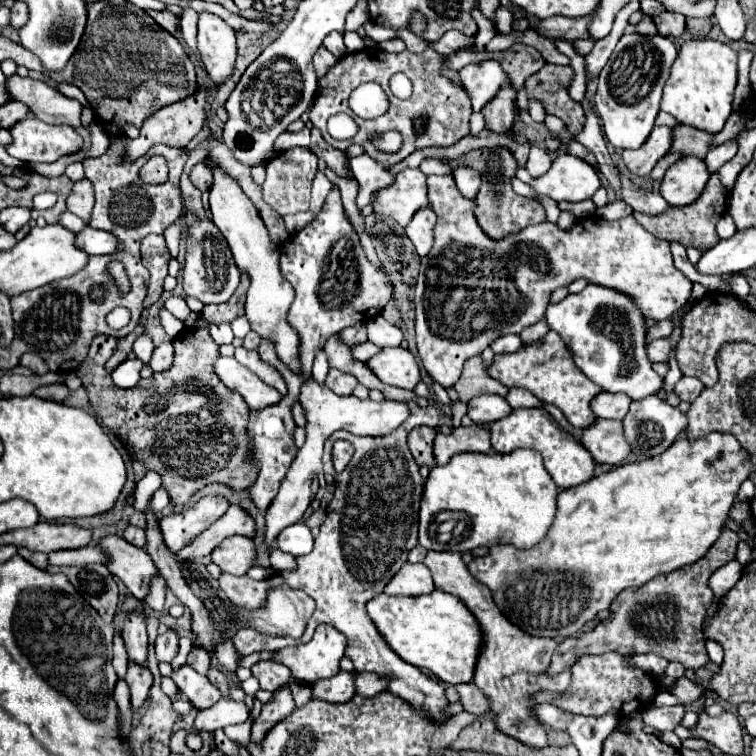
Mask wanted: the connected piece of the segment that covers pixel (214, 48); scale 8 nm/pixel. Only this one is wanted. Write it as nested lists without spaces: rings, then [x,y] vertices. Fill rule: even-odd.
[[[199,14],[199,34],[197,46],[203,56],[209,78],[221,86],[225,84],[235,70],[237,46],[233,28],[215,14]]]

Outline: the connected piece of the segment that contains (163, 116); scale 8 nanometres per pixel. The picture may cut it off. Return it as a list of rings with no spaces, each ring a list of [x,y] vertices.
[[[197,90],[197,94],[193,98],[187,98],[185,102],[179,102],[179,104],[173,104],[173,106],[167,106],[165,110],[159,110],[157,114],[149,116],[141,126],[141,136],[135,138],[135,140],[127,140],[125,160],[133,162],[133,160],[141,158],[155,144],[165,144],[165,146],[171,146],[171,148],[185,148],[191,142],[191,138],[205,124],[205,106],[207,106],[205,96],[207,96],[207,90]]]

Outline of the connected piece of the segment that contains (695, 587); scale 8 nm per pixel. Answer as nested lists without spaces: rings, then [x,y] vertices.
[[[729,528],[721,532],[721,538],[713,544],[713,550],[701,562],[693,566],[685,566],[681,570],[673,570],[667,576],[657,576],[649,580],[645,586],[623,590],[611,604],[611,616],[595,626],[595,630],[581,634],[581,638],[567,638],[561,642],[553,654],[553,672],[571,668],[583,654],[605,654],[605,652],[621,652],[621,654],[659,654],[671,662],[681,662],[685,668],[701,668],[709,662],[703,638],[703,618],[713,600],[713,592],[709,590],[709,576],[735,560],[737,552],[737,534]]]

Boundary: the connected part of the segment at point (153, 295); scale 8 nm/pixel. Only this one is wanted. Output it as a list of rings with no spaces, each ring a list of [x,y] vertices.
[[[157,234],[145,236],[141,240],[141,260],[147,266],[147,270],[151,272],[149,290],[147,290],[147,296],[145,296],[145,302],[143,302],[143,308],[149,308],[163,294],[163,280],[167,276],[167,264],[171,260],[165,240],[159,240]]]

